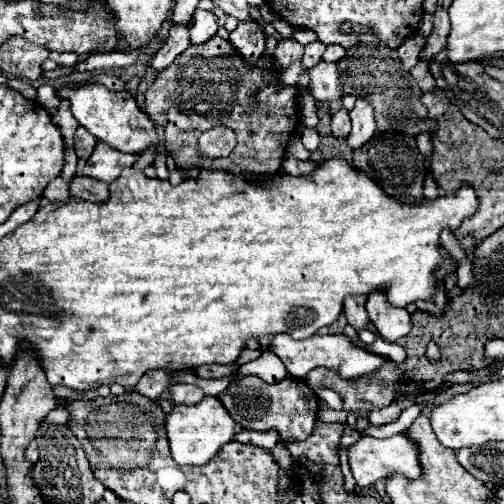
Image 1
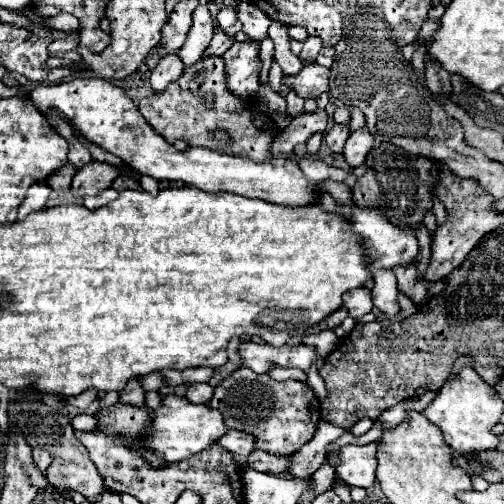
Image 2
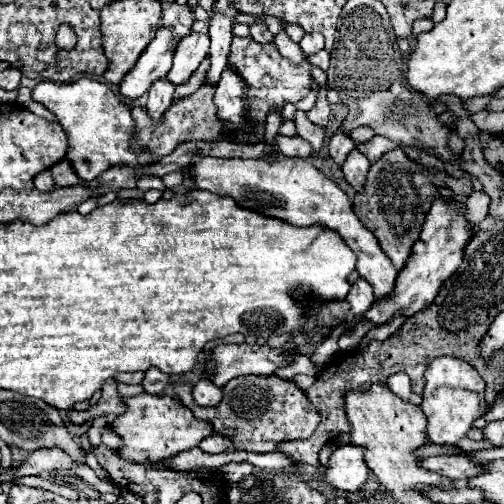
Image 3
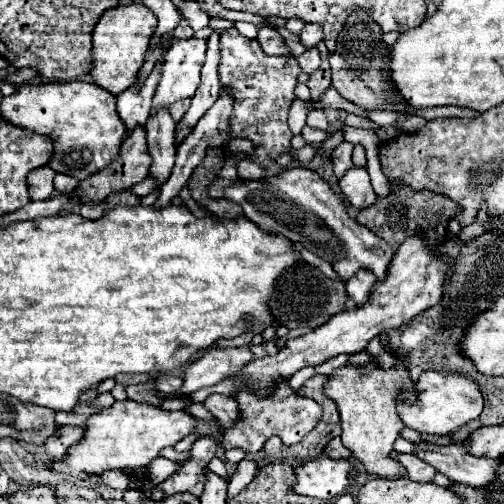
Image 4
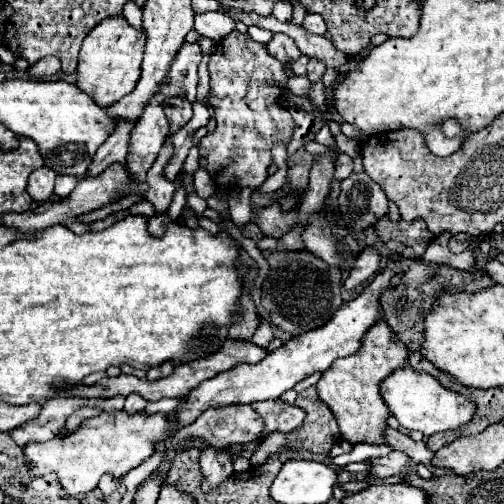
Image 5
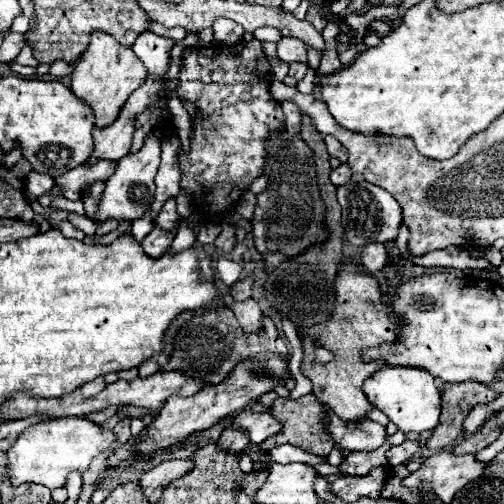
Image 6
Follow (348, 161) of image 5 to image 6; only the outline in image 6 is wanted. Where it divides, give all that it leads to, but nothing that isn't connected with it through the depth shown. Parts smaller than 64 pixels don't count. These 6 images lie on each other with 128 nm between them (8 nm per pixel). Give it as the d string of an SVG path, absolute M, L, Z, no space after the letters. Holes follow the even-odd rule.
M340 164L338 168L334 168L334 170L332 170L330 180L332 180L332 184L334 184L334 186L342 186L342 184L346 184L346 182L350 180L350 176L352 176L350 166L348 166L348 164Z

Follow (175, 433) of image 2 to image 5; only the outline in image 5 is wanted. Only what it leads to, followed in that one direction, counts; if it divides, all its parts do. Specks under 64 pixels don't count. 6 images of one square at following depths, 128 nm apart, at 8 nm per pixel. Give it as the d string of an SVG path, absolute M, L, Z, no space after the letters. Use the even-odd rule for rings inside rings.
M126 410L114 414L100 412L98 416L84 420L76 434L68 438L52 438L48 442L28 444L24 448L24 456L28 458L28 462L32 462L32 472L36 472L38 476L56 472L60 484L64 484L64 488L72 496L78 496L94 490L100 476L106 472L112 472L114 476L124 476L130 468L140 466L154 454L154 446L158 442L166 442L172 438L172 430L174 424L164 414L128 414Z

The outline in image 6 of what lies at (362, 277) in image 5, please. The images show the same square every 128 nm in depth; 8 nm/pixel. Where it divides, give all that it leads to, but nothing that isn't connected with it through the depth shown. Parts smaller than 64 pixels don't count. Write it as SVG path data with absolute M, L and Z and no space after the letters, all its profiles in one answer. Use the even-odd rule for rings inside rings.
M372 242L372 244L366 244L362 248L362 254L360 254L360 266L366 270L366 272L380 272L386 264L386 246L380 244L380 242Z

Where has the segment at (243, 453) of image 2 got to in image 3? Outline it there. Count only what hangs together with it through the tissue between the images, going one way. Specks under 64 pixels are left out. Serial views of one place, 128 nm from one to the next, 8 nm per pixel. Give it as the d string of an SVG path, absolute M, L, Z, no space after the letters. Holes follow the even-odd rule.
M212 434L212 436L204 438L200 442L200 448L204 452L210 452L210 454L220 454L220 452L226 452L226 450L236 450L232 438L226 438L226 436L220 436L220 434Z

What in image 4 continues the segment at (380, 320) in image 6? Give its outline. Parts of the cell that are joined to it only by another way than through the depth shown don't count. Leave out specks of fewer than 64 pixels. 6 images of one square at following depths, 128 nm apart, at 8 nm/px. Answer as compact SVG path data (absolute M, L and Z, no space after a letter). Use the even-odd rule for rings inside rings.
M364 350L354 354L346 366L334 370L324 392L338 404L344 446L352 452L352 456L356 456L364 464L366 472L374 476L406 476L404 466L392 458L394 442L400 438L400 432L404 430L402 418L398 414L398 396L404 398L404 404L412 404L416 402L418 392L414 390L410 374L402 362L396 362L396 366L390 372L378 368L374 372L360 374L358 366L370 360L372 356Z

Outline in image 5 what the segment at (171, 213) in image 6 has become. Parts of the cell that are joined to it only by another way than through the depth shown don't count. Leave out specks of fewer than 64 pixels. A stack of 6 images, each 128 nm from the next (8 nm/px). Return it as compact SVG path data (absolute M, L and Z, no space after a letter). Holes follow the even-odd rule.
M166 136L156 160L152 162L148 176L146 176L146 184L148 184L148 192L146 192L146 200L154 204L156 212L164 212L164 208L168 208L168 204L172 202L172 192L174 192L174 182L170 182L164 176L164 168L168 166L170 158L172 158L172 140L170 136Z

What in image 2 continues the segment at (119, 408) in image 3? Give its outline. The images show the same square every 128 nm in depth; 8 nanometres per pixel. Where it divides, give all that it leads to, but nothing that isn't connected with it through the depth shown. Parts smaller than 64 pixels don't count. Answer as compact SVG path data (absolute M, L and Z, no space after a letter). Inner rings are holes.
M132 378L128 380L126 388L120 392L120 400L126 402L126 404L132 404L132 406L144 406L144 400L146 400L146 390L142 388L142 378Z

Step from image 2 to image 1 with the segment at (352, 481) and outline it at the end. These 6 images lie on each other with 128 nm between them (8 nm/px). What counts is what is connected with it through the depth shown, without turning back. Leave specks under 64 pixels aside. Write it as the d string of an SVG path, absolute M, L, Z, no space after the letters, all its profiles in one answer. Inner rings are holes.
M396 434L392 438L372 438L372 436L362 436L356 444L350 446L348 452L348 462L350 470L354 474L354 480L360 488L374 484L380 478L388 478L392 474L402 474L406 478L420 478L422 468L420 468L420 448L416 440L412 440L408 434Z

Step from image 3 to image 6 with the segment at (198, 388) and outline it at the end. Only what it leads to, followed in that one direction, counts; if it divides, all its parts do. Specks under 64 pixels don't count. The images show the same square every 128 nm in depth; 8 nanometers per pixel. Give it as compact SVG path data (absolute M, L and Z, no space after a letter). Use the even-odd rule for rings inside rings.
M244 408L230 420L228 428L238 428L250 438L250 444L260 444L268 436L280 432L282 424L270 412L252 412Z

